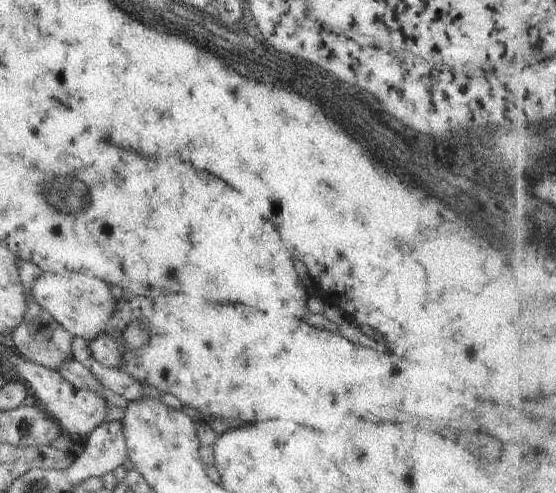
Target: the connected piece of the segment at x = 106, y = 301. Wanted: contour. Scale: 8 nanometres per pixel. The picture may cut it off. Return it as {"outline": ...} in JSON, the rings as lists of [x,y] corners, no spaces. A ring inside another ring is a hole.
{"outline":[[[63,272],[44,274],[33,284],[29,295],[74,337],[92,341],[107,332],[109,319],[116,311],[118,299],[104,280],[85,273]]]}

